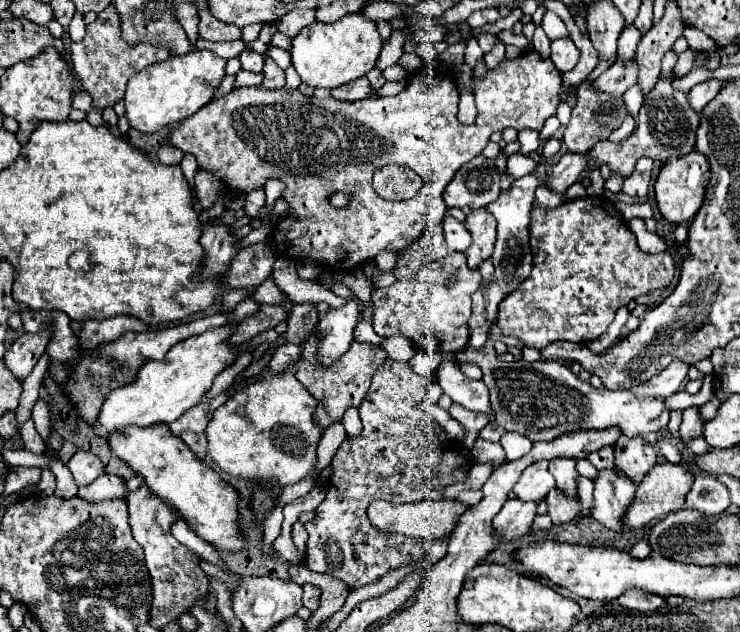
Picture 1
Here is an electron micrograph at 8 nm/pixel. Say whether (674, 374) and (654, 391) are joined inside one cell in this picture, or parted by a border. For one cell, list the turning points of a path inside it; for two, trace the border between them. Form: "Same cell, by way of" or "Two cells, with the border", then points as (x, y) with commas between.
Same cell, by way of (662, 380)

